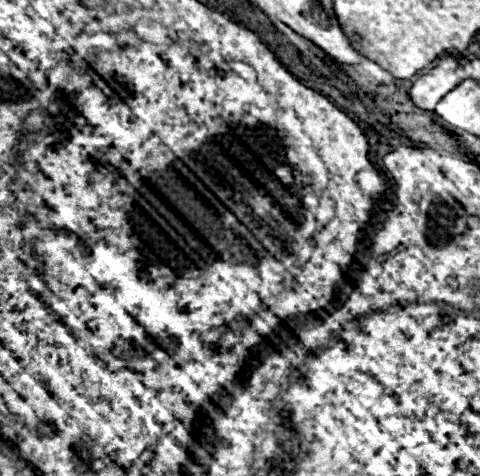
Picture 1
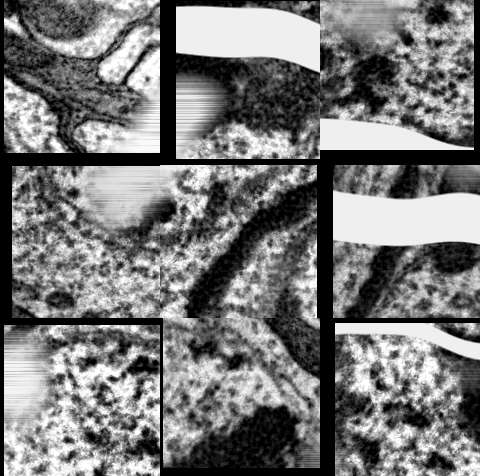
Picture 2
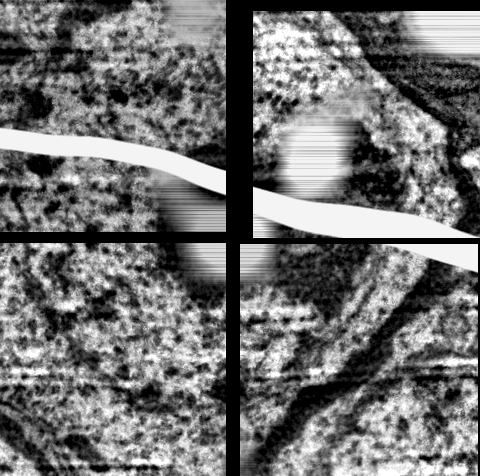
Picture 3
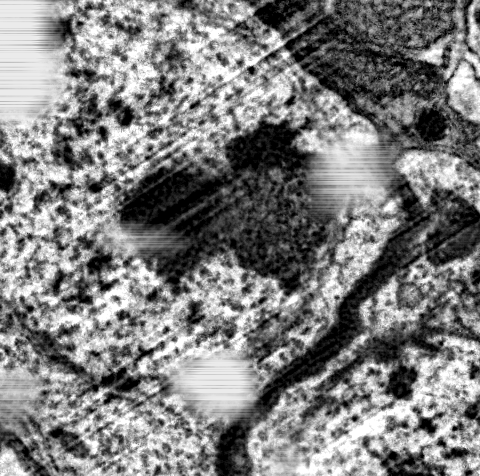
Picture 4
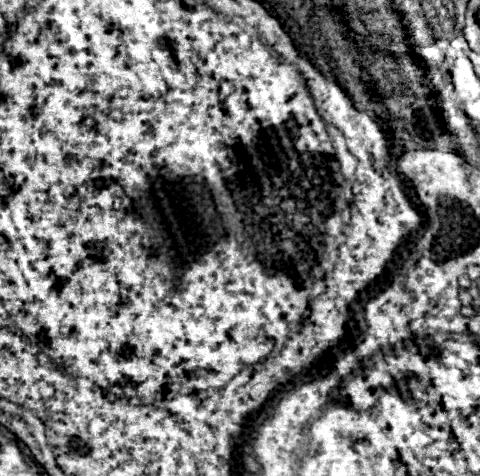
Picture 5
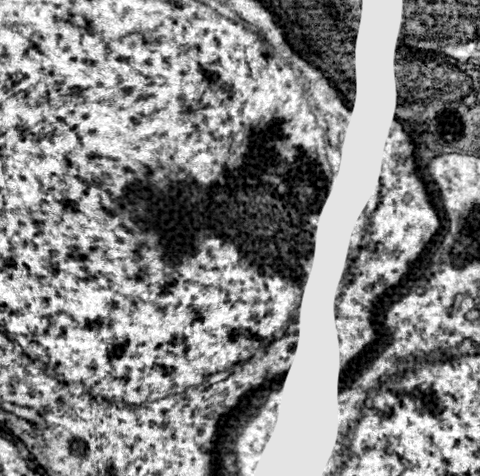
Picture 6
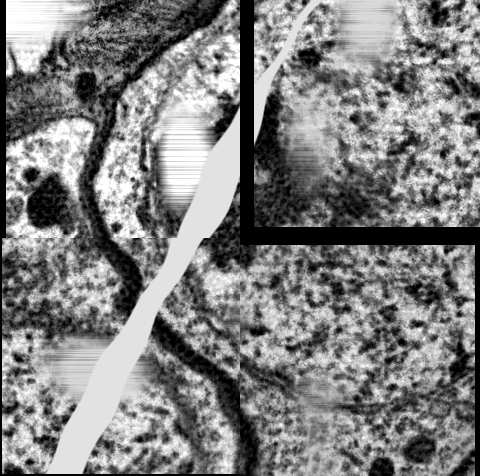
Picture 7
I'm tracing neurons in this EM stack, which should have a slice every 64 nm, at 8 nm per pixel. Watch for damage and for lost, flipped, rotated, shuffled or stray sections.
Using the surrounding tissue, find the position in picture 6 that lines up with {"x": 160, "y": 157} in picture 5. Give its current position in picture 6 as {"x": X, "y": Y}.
{"x": 140, "y": 154}

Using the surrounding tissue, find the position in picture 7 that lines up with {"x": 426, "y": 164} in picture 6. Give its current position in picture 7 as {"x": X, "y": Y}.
{"x": 106, "y": 128}

